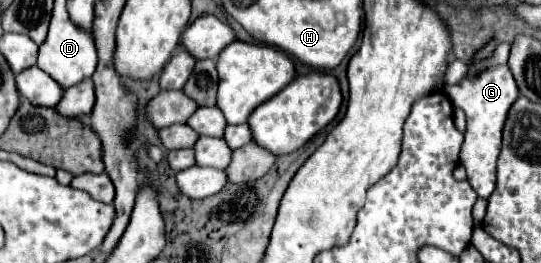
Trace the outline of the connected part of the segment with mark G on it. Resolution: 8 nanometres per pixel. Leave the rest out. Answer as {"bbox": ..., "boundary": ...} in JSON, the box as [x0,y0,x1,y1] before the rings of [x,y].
{"bbox":[443,65,519,199],"boundary":[[[491,65],[477,75],[465,75],[457,85],[445,85],[443,91],[451,97],[453,105],[467,115],[467,131],[461,147],[461,163],[467,169],[467,181],[481,199],[487,199],[495,187],[495,163],[501,149],[501,131],[507,119],[507,111],[519,97],[515,79],[507,65]]]}

